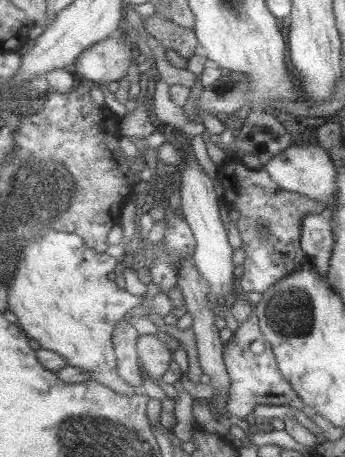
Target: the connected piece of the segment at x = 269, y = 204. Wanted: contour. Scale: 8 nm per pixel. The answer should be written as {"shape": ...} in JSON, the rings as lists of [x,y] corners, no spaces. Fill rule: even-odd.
{"shape":[[[230,155],[217,169],[217,176],[223,186],[222,201],[225,202],[231,211],[235,214],[237,228],[242,239],[241,248],[246,257],[244,261],[244,276],[240,278],[240,286],[245,292],[263,293],[268,288],[277,284],[279,280],[285,279],[285,276],[293,275],[293,272],[299,271],[309,256],[302,247],[301,224],[304,223],[305,216],[309,214],[321,214],[325,212],[325,203],[311,199],[311,197],[295,191],[281,188],[267,169],[251,169],[245,166],[245,163],[236,155]]]}

